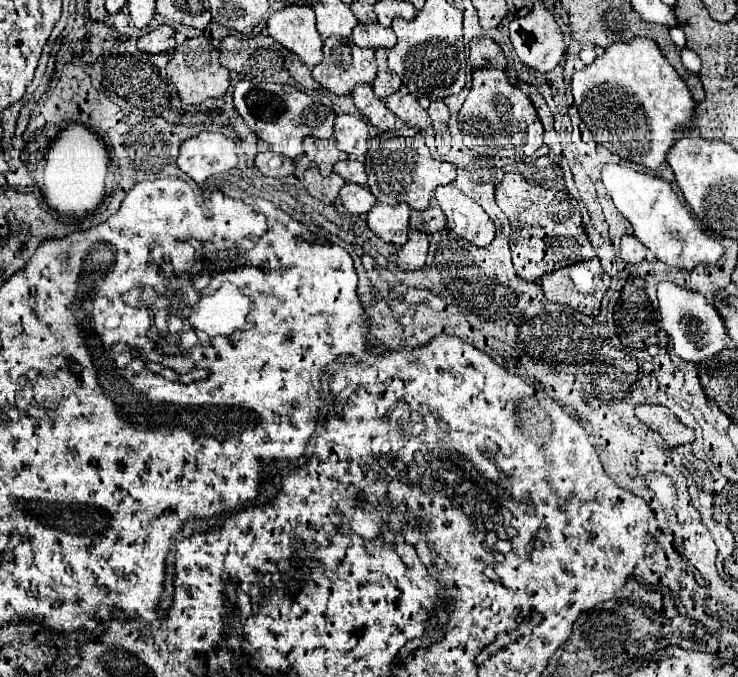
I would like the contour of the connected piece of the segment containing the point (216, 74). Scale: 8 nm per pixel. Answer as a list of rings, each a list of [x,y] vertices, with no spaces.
[[[192,37],[176,45],[168,63],[168,75],[184,103],[202,103],[208,97],[222,97],[228,89],[228,73],[230,71],[218,61],[218,47],[214,47],[206,37]]]

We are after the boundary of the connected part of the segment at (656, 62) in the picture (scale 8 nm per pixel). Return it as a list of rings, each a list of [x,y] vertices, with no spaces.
[[[636,37],[630,43],[614,43],[592,65],[572,75],[572,95],[578,113],[596,141],[612,151],[618,143],[618,157],[656,171],[664,165],[668,151],[680,139],[676,127],[694,121],[696,101],[668,65],[658,45]]]

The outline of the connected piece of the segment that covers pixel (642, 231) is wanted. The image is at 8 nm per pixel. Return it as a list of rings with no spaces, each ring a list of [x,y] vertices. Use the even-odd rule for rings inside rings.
[[[606,165],[602,171],[602,183],[608,189],[618,211],[632,223],[636,239],[648,247],[658,261],[678,267],[694,269],[698,263],[716,263],[722,255],[722,245],[712,235],[702,233],[686,207],[678,201],[668,181],[656,179],[646,173],[638,173],[624,165]]]

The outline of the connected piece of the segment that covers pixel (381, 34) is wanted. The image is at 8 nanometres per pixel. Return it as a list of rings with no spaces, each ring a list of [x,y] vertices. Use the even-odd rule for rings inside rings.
[[[358,23],[352,31],[352,41],[358,47],[370,47],[370,49],[378,49],[378,47],[394,47],[396,43],[396,35],[390,27],[382,27],[380,23]]]

